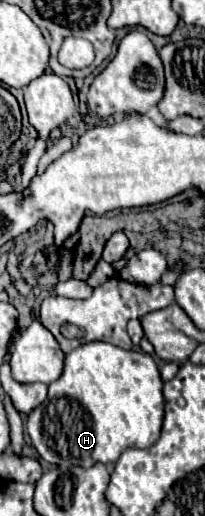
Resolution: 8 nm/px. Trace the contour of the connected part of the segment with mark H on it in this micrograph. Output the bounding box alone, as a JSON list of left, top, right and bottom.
[26,342,164,468]

